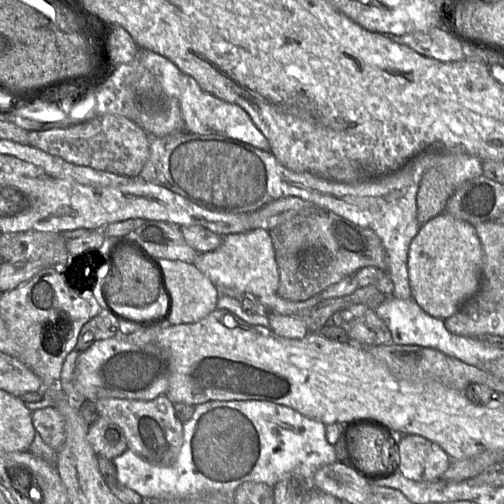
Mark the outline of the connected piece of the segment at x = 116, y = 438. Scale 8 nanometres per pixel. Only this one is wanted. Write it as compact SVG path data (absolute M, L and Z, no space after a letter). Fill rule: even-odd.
M101 416L89 425L87 440L97 455L110 460L128 449L123 430L109 418Z

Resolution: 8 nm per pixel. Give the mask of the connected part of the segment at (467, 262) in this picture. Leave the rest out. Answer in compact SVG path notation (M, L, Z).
M442 212L421 226L408 252L411 297L428 315L445 320L479 290L483 251L474 226Z

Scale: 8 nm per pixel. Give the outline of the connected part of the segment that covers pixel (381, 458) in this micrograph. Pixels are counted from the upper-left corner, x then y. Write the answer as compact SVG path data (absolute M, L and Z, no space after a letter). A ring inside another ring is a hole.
M360 423L346 437L354 463L367 472L385 470L390 464L391 444L386 433L378 427Z

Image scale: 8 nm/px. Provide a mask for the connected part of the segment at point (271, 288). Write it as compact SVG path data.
M257 228L223 237L217 249L199 253L193 262L194 266L217 287L234 288L256 298L277 294L279 271L269 232L263 228Z

